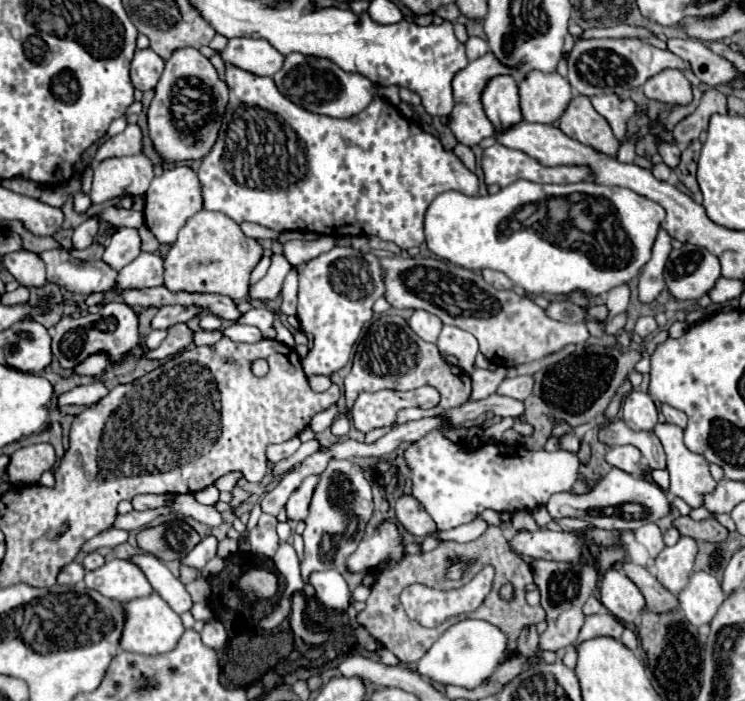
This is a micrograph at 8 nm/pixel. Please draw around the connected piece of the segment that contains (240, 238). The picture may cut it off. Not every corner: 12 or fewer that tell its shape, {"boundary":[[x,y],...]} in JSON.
{"boundary":[[215,211],[163,257],[173,293],[247,299],[263,245]]}

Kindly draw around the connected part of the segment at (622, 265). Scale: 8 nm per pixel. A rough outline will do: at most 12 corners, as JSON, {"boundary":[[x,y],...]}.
{"boundary":[[625,187],[441,193],[427,247],[527,295],[639,275],[665,211]]}

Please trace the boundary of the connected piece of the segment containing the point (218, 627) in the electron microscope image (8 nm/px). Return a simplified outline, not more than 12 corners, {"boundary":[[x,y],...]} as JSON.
{"boundary":[[207,623],[203,645],[221,651],[227,641],[223,623]]}

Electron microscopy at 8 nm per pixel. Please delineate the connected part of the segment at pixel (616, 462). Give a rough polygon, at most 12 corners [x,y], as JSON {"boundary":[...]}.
{"boundary":[[615,445],[607,463],[627,473],[639,469],[641,451],[633,445]]}

